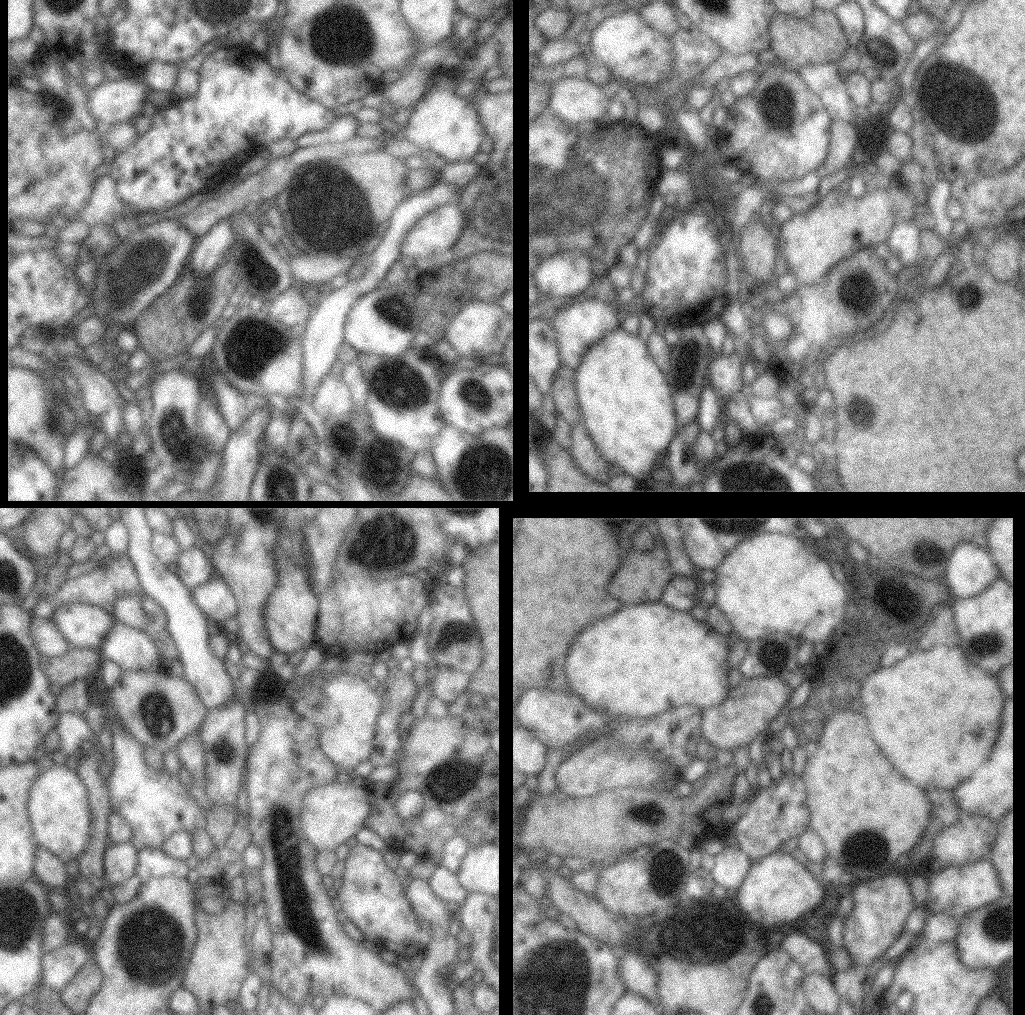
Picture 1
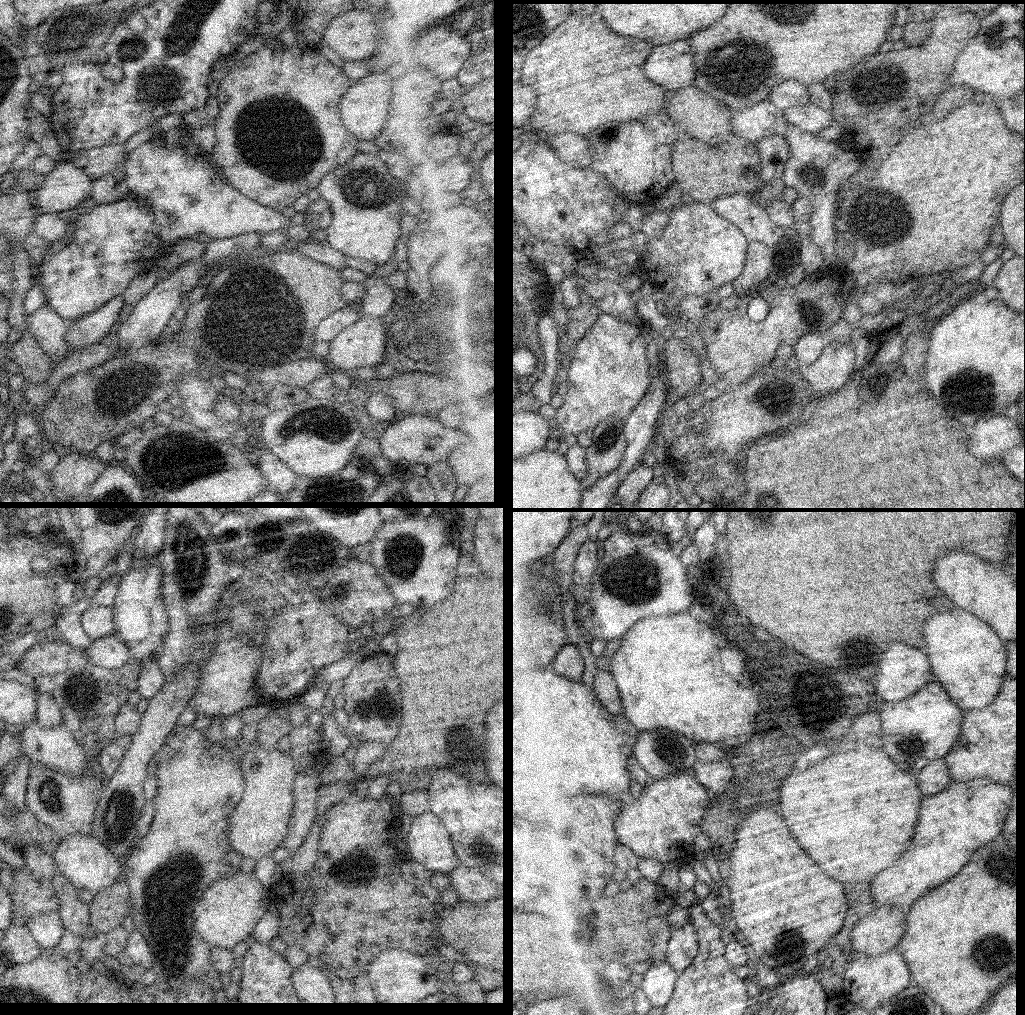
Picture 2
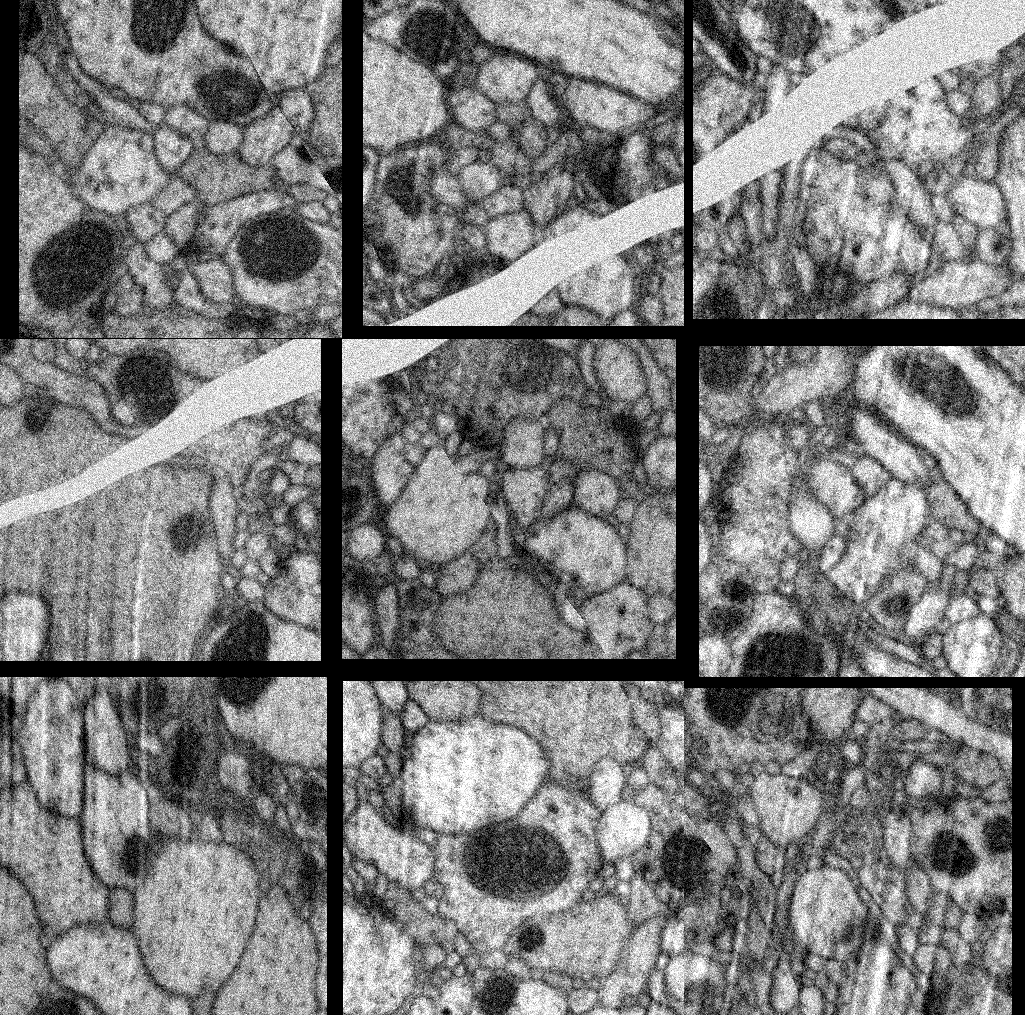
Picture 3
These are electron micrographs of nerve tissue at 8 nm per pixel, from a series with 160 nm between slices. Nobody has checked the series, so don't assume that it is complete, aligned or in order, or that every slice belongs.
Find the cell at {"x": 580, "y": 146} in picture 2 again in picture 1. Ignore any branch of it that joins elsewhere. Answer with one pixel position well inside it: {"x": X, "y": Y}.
{"x": 658, "y": 14}

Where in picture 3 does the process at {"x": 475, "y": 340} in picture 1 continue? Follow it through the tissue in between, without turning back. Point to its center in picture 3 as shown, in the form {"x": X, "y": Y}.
{"x": 595, "y": 492}

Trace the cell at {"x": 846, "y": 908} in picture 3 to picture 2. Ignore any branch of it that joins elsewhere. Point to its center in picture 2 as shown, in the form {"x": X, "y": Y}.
{"x": 226, "y": 914}

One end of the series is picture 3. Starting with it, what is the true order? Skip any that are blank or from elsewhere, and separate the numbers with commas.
3, 1, 2

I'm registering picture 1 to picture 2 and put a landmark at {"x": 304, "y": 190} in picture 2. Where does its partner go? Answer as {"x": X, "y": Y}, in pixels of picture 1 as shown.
{"x": 373, "y": 87}

